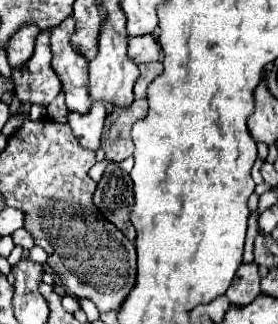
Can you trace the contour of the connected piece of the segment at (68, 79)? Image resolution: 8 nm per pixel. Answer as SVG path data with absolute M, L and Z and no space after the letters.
M69 18L61 22L61 26L55 26L51 30L51 52L53 60L51 66L55 74L63 82L65 102L69 110L85 112L91 106L91 96L87 90L89 84L89 70L87 70L87 58L75 50L71 44L71 36L75 34L75 20Z

